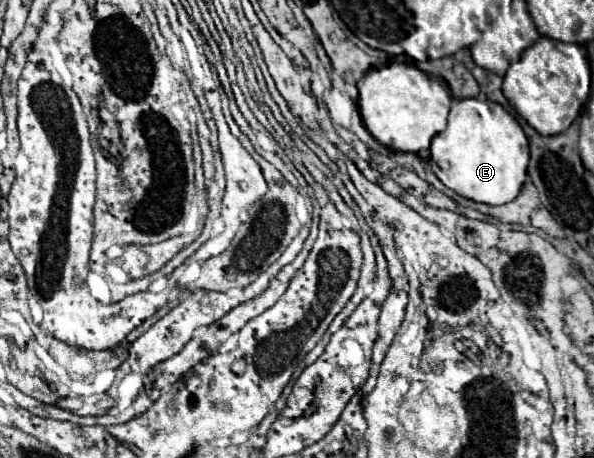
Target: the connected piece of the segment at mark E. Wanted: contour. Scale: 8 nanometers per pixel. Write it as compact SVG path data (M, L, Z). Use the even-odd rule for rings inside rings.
M453 99L447 127L443 133L437 133L433 137L429 150L430 160L435 164L431 165L432 170L441 179L441 183L459 193L461 197L477 203L505 205L519 195L519 189L527 179L529 143L525 133L513 115L509 115L499 103L487 99Z

